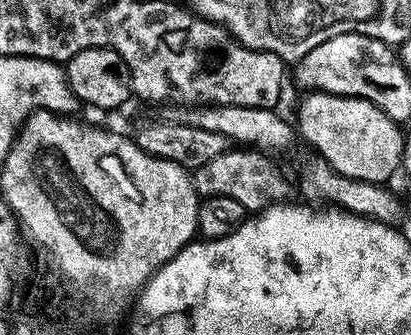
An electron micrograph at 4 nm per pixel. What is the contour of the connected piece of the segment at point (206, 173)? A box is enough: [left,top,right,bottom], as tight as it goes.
[193,147,287,214]

